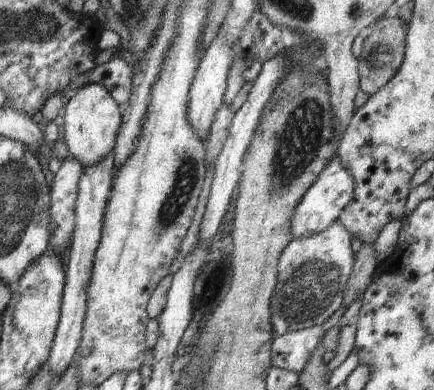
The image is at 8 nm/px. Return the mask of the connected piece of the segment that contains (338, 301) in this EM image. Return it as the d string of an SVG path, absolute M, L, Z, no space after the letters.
M334 221L321 233L294 237L280 257L278 279L270 299L270 320L275 338L288 331L322 326L342 305L354 263L352 233L340 221Z

